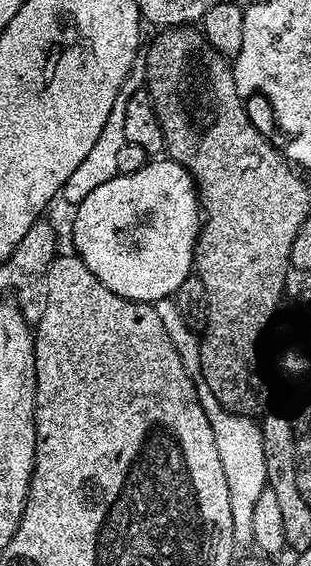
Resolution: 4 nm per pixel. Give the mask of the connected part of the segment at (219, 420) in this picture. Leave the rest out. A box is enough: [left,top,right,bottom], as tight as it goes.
[201,395,267,544]

